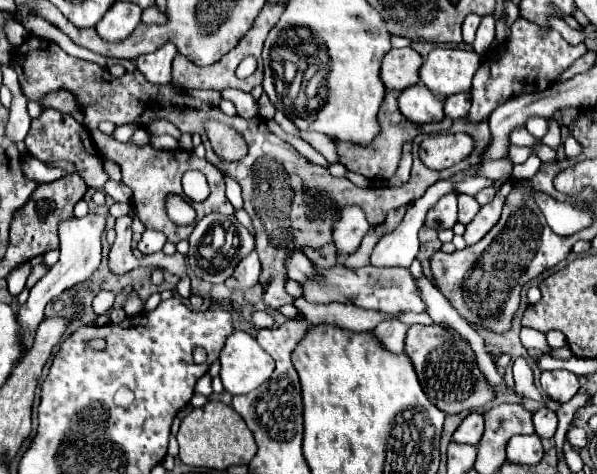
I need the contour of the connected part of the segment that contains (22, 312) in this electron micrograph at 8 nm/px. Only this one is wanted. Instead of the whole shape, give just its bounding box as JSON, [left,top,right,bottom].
[19,214,107,348]

